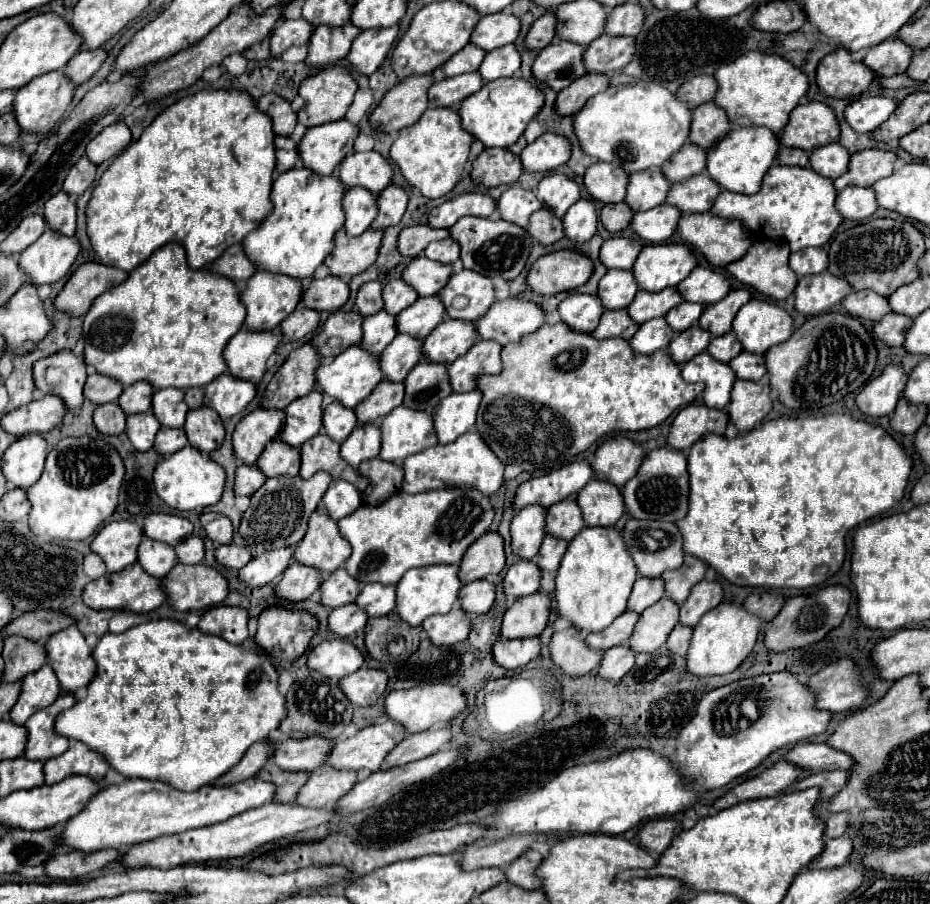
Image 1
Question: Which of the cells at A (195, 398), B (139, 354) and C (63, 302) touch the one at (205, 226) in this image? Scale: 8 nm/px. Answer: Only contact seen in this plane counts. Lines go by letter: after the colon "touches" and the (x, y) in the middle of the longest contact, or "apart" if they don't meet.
A: apart
B: touches (164, 245)
C: touches (112, 267)

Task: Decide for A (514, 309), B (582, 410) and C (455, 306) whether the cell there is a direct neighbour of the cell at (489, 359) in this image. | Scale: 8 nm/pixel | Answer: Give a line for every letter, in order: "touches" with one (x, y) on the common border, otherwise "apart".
A: touches (491, 340)
B: touches (489, 373)
C: apart

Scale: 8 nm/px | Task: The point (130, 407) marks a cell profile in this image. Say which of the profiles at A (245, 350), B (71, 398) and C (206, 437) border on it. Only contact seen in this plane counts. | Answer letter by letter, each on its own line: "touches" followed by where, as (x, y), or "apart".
A: apart
B: apart
C: apart

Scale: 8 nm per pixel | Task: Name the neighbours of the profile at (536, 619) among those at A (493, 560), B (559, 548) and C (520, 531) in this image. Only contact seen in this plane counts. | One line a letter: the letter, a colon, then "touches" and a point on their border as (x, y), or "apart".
A: apart
B: apart
C: apart

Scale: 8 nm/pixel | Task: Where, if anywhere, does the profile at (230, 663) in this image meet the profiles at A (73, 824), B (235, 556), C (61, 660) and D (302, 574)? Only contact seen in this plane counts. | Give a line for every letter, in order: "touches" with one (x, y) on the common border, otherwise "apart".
A: touches (168, 784)
B: apart
C: touches (95, 667)
D: apart

